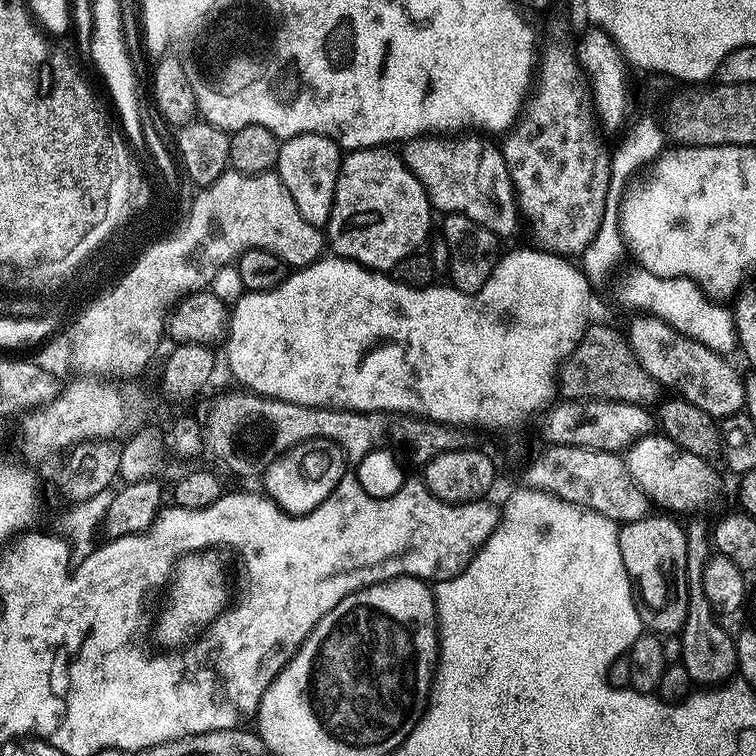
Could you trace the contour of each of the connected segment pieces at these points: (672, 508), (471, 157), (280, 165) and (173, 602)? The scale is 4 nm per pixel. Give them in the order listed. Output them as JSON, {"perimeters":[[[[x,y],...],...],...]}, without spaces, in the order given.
{"perimeters":[[[[663,434],[644,436],[631,448],[627,449],[628,469],[633,478],[651,501],[661,504],[661,509],[672,514],[692,512],[695,508],[708,508],[720,492],[720,480],[716,477],[713,465],[698,454],[680,448],[674,440]]],[[[420,134],[415,138],[412,138],[403,145],[404,152],[402,151],[402,159],[404,164],[414,174],[414,178],[418,178],[418,182],[422,184],[426,194],[428,195],[428,201],[431,202],[433,209],[440,214],[455,214],[458,216],[465,216],[470,218],[474,222],[478,222],[482,226],[486,226],[486,230],[490,230],[497,238],[505,238],[511,234],[512,230],[516,226],[516,220],[518,224],[518,209],[516,206],[516,200],[512,191],[512,183],[510,182],[510,174],[506,170],[506,162],[504,161],[504,153],[499,147],[496,148],[488,140],[483,140],[480,134],[472,134],[476,136],[464,136],[461,140],[443,140],[443,135],[440,134]]],[[[307,132],[301,136],[287,137],[281,143],[274,171],[282,178],[282,186],[290,190],[290,198],[294,198],[298,214],[302,214],[302,218],[306,218],[310,226],[323,229],[327,225],[334,202],[334,186],[338,182],[341,159],[340,145],[328,136]]],[[[193,550],[181,555],[170,572],[168,597],[156,616],[156,640],[164,648],[180,648],[197,639],[229,607],[228,576],[216,550]]]]}

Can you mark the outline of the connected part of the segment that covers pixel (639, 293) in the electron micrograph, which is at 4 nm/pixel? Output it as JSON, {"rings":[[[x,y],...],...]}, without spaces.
{"rings":[[[639,266],[633,269],[633,272],[625,274],[624,281],[616,288],[616,300],[622,307],[644,312],[640,314],[647,314],[668,324],[673,331],[702,342],[702,346],[715,352],[729,354],[728,352],[737,351],[736,320],[731,307],[708,299],[692,280],[683,280],[680,276],[655,276]]]}

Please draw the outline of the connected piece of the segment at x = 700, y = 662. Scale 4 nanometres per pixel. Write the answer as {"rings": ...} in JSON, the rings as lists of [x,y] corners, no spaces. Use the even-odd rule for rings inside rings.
{"rings":[[[700,528],[687,529],[688,549],[686,550],[686,574],[688,575],[688,617],[679,632],[682,642],[682,663],[690,674],[693,685],[723,686],[737,675],[736,641],[719,624],[710,602],[702,590],[702,570],[710,555],[710,540]]]}

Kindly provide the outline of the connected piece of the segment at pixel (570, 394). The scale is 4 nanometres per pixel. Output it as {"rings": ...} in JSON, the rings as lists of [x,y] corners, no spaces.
{"rings":[[[596,323],[584,331],[578,346],[564,361],[558,373],[558,388],[565,397],[574,400],[621,400],[645,406],[655,405],[662,391],[660,381],[640,363],[628,345],[627,335],[608,324]]]}

